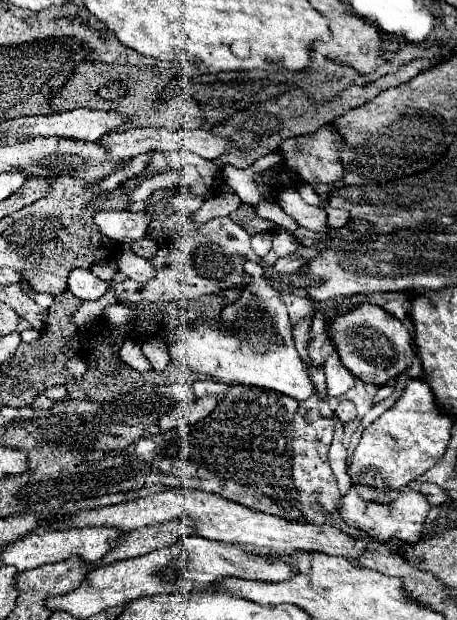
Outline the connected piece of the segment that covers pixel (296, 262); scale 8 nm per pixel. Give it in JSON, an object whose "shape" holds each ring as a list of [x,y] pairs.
{"shape":[[[282,256],[276,262],[276,272],[298,272],[306,268],[306,260],[302,256]]]}

